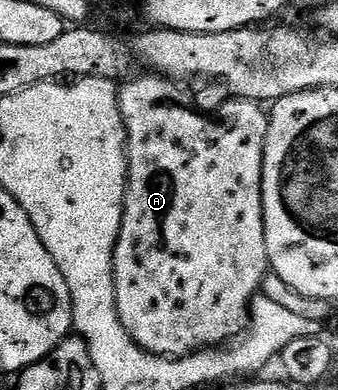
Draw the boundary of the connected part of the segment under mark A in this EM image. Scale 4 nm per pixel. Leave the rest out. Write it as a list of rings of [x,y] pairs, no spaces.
[[[157,73],[142,74],[146,75],[140,76],[139,79],[127,78],[118,89],[118,108],[126,126],[126,200],[122,206],[122,224],[114,250],[116,309],[120,313],[124,329],[132,337],[132,341],[140,345],[140,349],[165,359],[188,358],[198,351],[221,348],[237,340],[245,332],[250,320],[250,303],[254,296],[261,292],[262,282],[270,271],[262,204],[262,166],[270,120],[259,104],[237,97],[231,98],[231,103],[226,103],[205,115],[194,104],[193,97],[182,88],[185,86],[181,82],[167,79]]]

